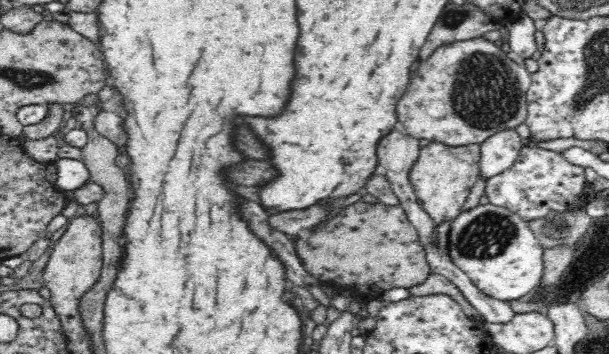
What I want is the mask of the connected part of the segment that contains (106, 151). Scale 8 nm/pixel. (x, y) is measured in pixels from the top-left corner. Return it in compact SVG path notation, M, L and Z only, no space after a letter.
M83 103L76 104L72 108L72 116L82 123L82 129L86 131L88 137L87 143L82 148L81 161L89 170L89 180L99 184L103 188L103 197L98 201L100 224L102 224L104 231L110 231L114 237L123 236L123 228L129 210L129 203L131 202L132 190L127 187L128 182L126 182L124 168L118 167L114 161L116 160L116 156L118 156L118 146L106 137L98 134L98 131L94 128L96 111L91 107L87 107Z

